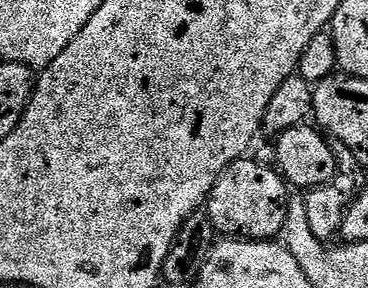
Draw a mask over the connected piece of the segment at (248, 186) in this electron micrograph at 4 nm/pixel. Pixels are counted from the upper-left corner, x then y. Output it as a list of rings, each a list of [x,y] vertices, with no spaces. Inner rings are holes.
[[[243,156],[216,180],[204,210],[210,213],[209,225],[219,235],[234,240],[274,240],[279,237],[278,233],[286,226],[288,183],[273,165],[270,166]]]

